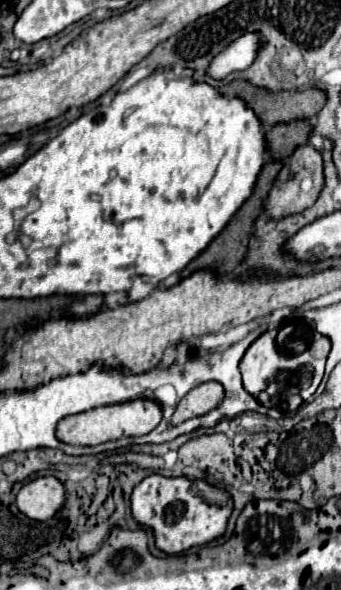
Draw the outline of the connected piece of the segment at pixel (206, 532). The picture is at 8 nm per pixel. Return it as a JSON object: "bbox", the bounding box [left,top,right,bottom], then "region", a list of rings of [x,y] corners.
{"bbox":[130,475,232,555],"region":[[[148,475],[134,487],[130,495],[130,509],[136,523],[152,529],[156,547],[168,555],[174,555],[222,537],[232,515],[232,499],[226,491],[202,481]]]}

